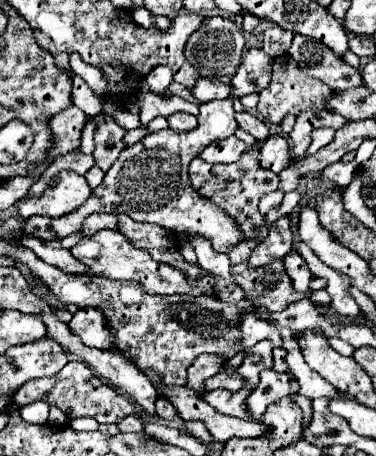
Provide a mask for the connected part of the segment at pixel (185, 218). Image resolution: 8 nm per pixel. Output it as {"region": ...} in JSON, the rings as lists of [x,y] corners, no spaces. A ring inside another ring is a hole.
{"region":[[[248,50],[244,54],[242,64],[238,66],[236,76],[232,78],[232,100],[212,100],[200,104],[198,126],[190,132],[174,132],[160,130],[144,136],[140,142],[124,148],[120,158],[106,172],[102,184],[92,192],[88,202],[80,204],[72,214],[64,214],[64,218],[44,218],[32,216],[26,220],[22,232],[34,234],[42,240],[62,240],[74,232],[82,230],[82,222],[86,216],[94,212],[120,212],[128,214],[138,222],[158,224],[172,232],[186,232],[188,236],[200,236],[212,242],[216,252],[228,252],[232,246],[244,240],[244,232],[236,226],[236,220],[228,216],[224,210],[216,208],[208,198],[200,196],[188,178],[190,162],[202,154],[202,150],[216,142],[230,138],[238,124],[234,120],[234,98],[240,94],[260,92],[268,86],[272,78],[272,58],[264,50]]]}

